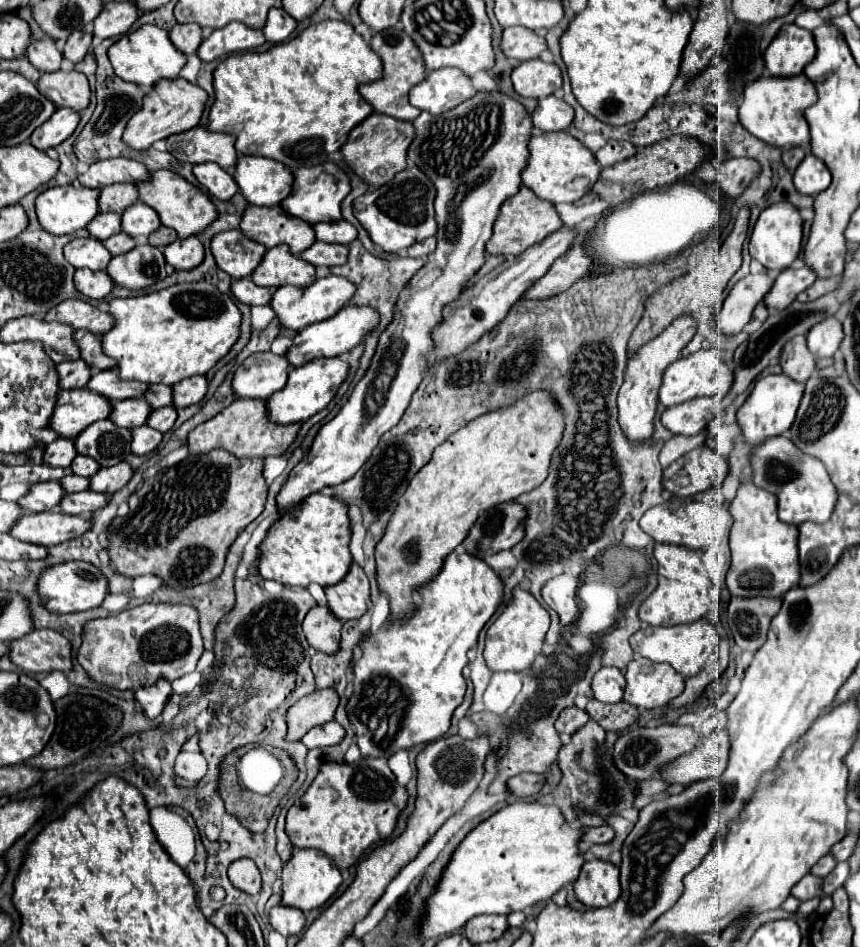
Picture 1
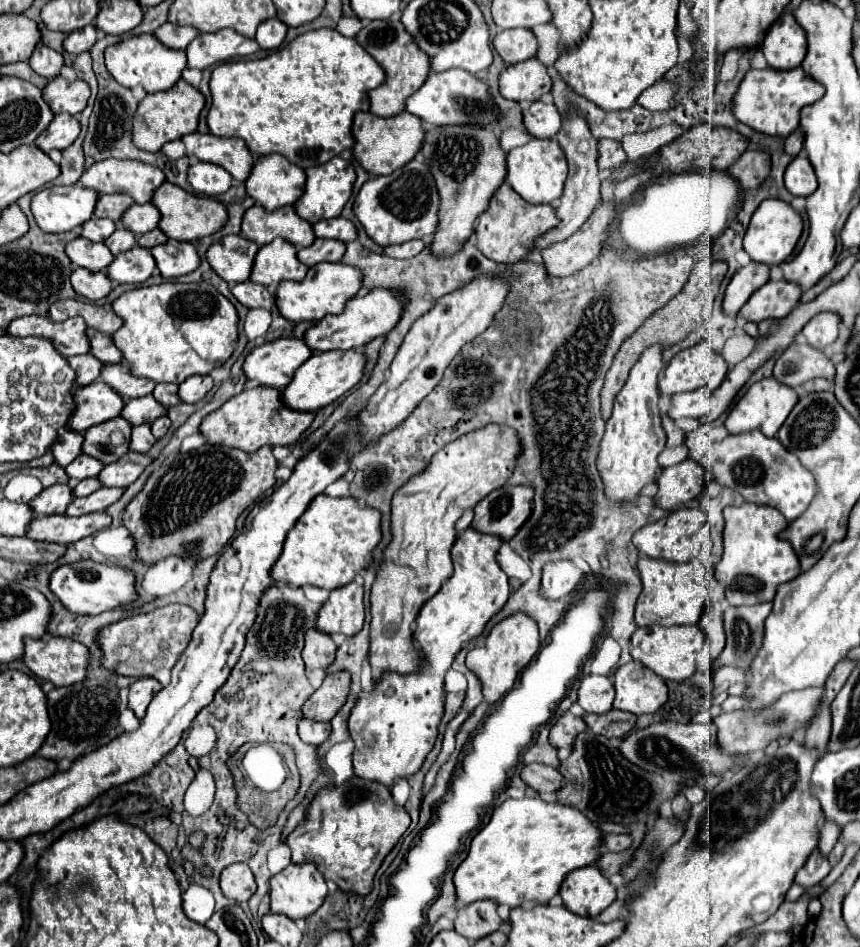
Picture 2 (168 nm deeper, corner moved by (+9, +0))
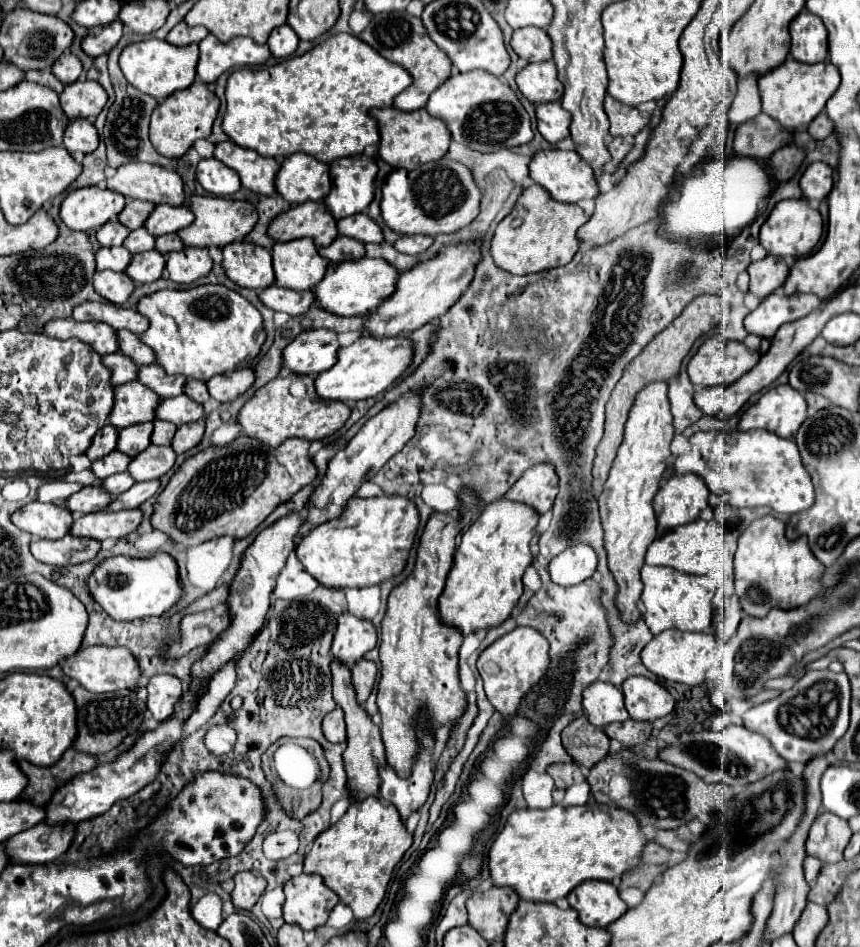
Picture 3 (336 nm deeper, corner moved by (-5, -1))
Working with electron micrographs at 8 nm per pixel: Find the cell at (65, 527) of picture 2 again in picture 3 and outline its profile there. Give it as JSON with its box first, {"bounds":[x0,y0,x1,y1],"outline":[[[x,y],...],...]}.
{"bounds":[70,510,142,540],"outline":[[[122,510],[122,512],[92,512],[76,518],[70,526],[70,536],[78,538],[94,538],[94,540],[106,540],[106,538],[122,538],[136,530],[136,526],[142,520],[140,510]]]}

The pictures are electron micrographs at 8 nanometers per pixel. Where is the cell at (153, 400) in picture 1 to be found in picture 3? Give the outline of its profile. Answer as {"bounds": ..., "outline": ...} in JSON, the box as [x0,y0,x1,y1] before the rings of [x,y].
{"bounds":[184,380,210,404],"outline":[[[188,380],[186,386],[184,386],[184,394],[188,398],[192,398],[194,402],[200,402],[204,404],[210,396],[208,396],[208,390],[206,390],[206,384],[204,382],[194,382],[194,380]]]}

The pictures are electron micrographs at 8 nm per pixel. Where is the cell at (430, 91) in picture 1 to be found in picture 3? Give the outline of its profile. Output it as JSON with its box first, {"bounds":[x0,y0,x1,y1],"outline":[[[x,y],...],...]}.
{"bounds":[426,70,532,152],"outline":[[[484,70],[452,72],[452,76],[438,86],[426,104],[430,116],[446,122],[452,138],[478,152],[494,152],[498,148],[514,148],[532,140],[530,116],[520,104],[518,96],[498,76]]]}

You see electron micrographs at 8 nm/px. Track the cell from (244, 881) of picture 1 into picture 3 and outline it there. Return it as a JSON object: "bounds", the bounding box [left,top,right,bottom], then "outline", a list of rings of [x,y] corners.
{"bounds":[232,872,266,910],"outline":[[[238,872],[234,882],[236,888],[232,892],[232,902],[238,910],[250,910],[266,890],[266,880],[256,872]]]}

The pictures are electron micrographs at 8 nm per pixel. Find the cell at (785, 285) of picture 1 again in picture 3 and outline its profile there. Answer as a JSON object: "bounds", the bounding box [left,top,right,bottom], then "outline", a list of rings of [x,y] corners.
{"bounds":[744,292,822,338],"outline":[[[774,292],[766,296],[756,310],[752,310],[744,326],[750,334],[756,334],[760,338],[772,338],[776,330],[786,324],[794,322],[798,318],[804,318],[812,310],[816,310],[822,304],[822,300],[814,294],[782,294]]]}

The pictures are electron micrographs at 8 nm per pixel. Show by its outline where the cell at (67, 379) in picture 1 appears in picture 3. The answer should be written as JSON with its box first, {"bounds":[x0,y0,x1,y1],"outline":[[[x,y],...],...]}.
{"bounds":[102,352,138,386],"outline":[[[116,352],[116,354],[102,356],[102,362],[110,370],[110,374],[112,374],[110,376],[110,384],[112,386],[120,386],[120,384],[126,384],[126,382],[136,380],[138,366],[130,358],[126,358],[124,354]]]}

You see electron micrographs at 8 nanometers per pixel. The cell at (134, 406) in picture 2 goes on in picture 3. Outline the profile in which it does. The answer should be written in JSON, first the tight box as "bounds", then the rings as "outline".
{"bounds":[156,394,204,426],"outline":[[[184,394],[160,400],[156,410],[156,420],[168,420],[168,422],[174,422],[176,426],[196,422],[202,416],[204,416],[204,406],[200,406],[198,402],[192,402]]]}

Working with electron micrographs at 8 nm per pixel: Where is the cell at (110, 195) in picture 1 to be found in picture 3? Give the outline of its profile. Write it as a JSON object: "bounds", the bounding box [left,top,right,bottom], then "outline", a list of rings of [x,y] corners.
{"bounds":[118,200,154,230],"outline":[[[128,200],[124,210],[118,214],[118,220],[128,228],[128,230],[136,230],[140,226],[144,226],[146,218],[150,216],[150,212],[154,210],[152,202],[144,202],[144,200]]]}

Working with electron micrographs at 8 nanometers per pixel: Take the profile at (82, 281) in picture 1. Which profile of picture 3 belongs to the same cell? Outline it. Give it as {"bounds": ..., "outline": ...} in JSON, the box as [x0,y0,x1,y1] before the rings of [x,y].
{"bounds":[94,272,134,304],"outline":[[[94,272],[94,290],[112,304],[124,304],[134,290],[134,282],[124,272]]]}

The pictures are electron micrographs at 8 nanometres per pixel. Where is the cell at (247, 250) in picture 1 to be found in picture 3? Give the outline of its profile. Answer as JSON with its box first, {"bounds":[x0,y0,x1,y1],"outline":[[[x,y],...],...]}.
{"bounds":[222,240,274,290],"outline":[[[242,240],[232,242],[224,248],[222,266],[226,270],[226,276],[242,288],[264,290],[274,284],[270,250],[262,246]]]}

